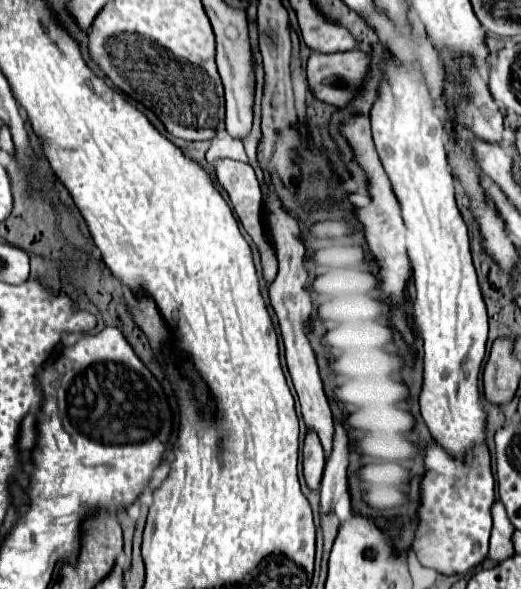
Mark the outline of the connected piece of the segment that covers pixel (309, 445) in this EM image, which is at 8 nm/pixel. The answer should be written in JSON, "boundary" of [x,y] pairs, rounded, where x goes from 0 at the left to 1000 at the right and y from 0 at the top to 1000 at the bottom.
{"boundary":[[[591,735],[583,745],[583,769],[580,769],[580,789],[583,789],[583,813],[591,830],[607,834],[618,817],[618,800],[622,800],[622,766],[618,756],[607,742],[607,735]]]}

